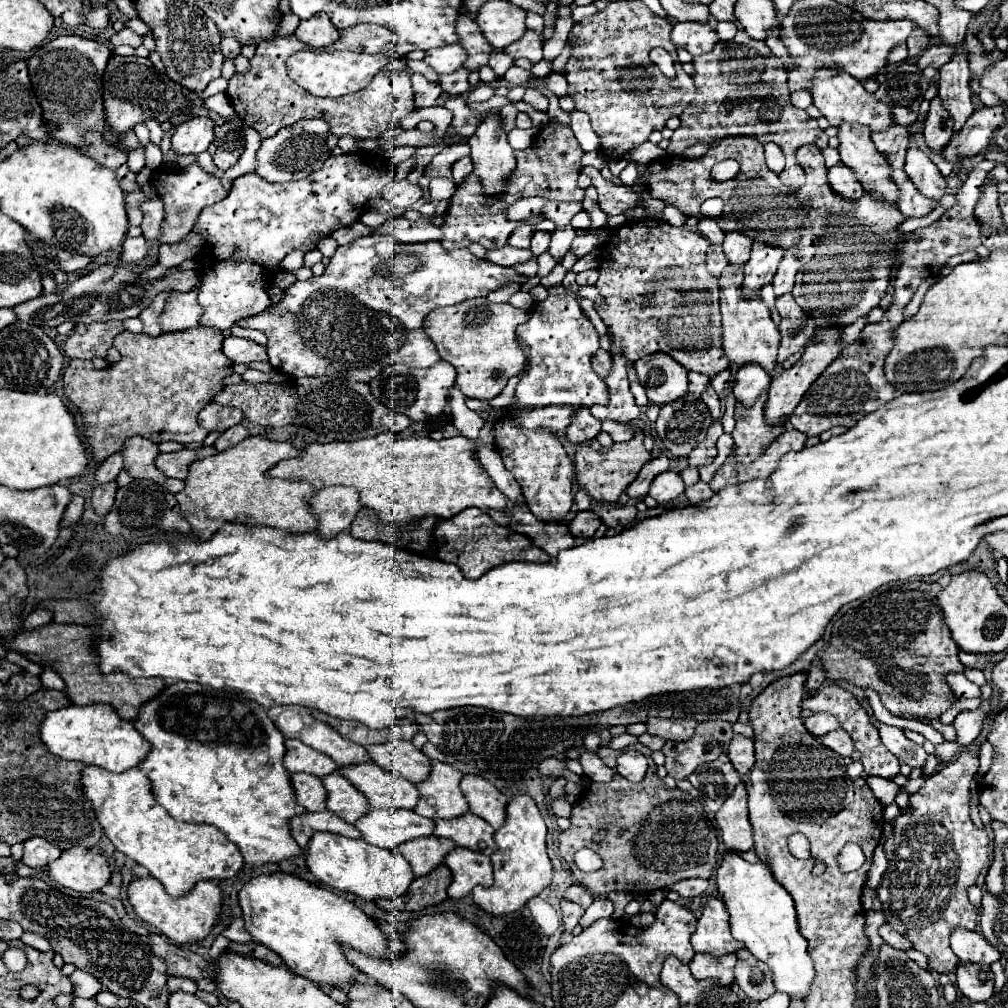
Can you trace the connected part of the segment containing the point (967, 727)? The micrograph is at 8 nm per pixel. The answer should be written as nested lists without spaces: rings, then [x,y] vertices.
[[[980,708],[978,710],[966,710],[966,712],[960,712],[954,720],[954,730],[956,730],[956,742],[960,746],[968,746],[972,744],[980,730],[982,730],[982,722],[986,718],[986,712],[982,712]]]

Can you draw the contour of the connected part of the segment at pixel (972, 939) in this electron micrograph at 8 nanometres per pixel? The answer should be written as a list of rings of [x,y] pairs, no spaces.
[[[954,928],[950,944],[952,952],[962,964],[992,964],[1000,960],[1000,952],[996,952],[994,946],[984,936],[980,936],[980,932]]]

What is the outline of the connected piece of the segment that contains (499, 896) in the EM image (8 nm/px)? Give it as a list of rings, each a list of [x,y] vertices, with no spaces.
[[[514,796],[506,806],[504,826],[496,830],[496,852],[490,856],[494,866],[494,884],[490,888],[474,888],[474,902],[496,916],[520,910],[532,896],[538,896],[552,880],[552,862],[546,854],[546,824],[530,796]]]

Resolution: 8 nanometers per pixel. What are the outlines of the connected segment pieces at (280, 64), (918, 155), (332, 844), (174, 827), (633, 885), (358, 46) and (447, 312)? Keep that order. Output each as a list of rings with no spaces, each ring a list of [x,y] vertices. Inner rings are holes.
[[[294,34],[274,40],[262,40],[256,46],[256,54],[250,60],[250,70],[244,74],[234,74],[228,82],[228,98],[236,114],[250,124],[260,138],[274,136],[280,128],[286,128],[298,120],[322,118],[330,124],[330,130],[336,136],[352,136],[354,140],[378,138],[382,132],[396,128],[400,120],[414,110],[414,90],[410,84],[410,74],[382,70],[374,80],[360,92],[340,96],[340,98],[318,98],[296,82],[290,80],[286,72],[286,60],[298,50],[306,50],[306,44],[300,42]]]
[[[910,142],[910,146],[908,146],[904,172],[910,176],[910,180],[916,184],[920,194],[924,194],[926,198],[930,198],[934,202],[940,202],[944,198],[946,178],[938,172],[938,168],[932,164],[932,160],[920,148],[916,148],[914,142]]]
[[[316,832],[310,838],[306,864],[310,872],[322,884],[336,888],[336,890],[352,892],[366,900],[374,900],[378,896],[400,898],[408,890],[410,882],[414,880],[410,864],[404,860],[400,852],[372,846],[362,838],[352,840],[352,838],[346,838],[340,834],[328,834],[328,832]]]
[[[86,766],[82,786],[110,842],[122,854],[146,866],[170,896],[184,896],[198,880],[232,878],[244,864],[240,850],[216,826],[176,822],[154,800],[150,782],[138,768],[114,774],[98,766]]]
[[[634,744],[634,750],[642,752],[650,766],[642,782],[630,782],[624,776],[616,774],[608,784],[590,784],[588,792],[582,794],[578,806],[572,808],[572,824],[568,830],[560,834],[560,856],[568,862],[574,878],[586,886],[594,896],[606,896],[616,890],[624,890],[630,894],[652,894],[654,890],[668,890],[678,880],[686,878],[710,878],[716,870],[716,850],[718,850],[718,834],[716,828],[708,822],[704,816],[704,808],[698,800],[694,800],[690,794],[682,790],[666,790],[662,780],[656,776],[656,764],[652,760],[650,748],[644,744]],[[600,830],[608,830],[606,838],[596,844],[592,842],[592,836]],[[580,848],[592,848],[602,858],[602,868],[596,872],[582,872],[574,864],[574,852]]]
[[[358,24],[346,30],[340,30],[338,42],[326,47],[328,52],[334,50],[352,50],[352,52],[374,52],[374,48],[380,48],[378,52],[388,52],[396,46],[396,36],[378,24]]]
[[[474,298],[456,306],[432,310],[424,320],[424,332],[434,342],[442,360],[456,368],[456,388],[466,398],[490,400],[502,392],[508,378],[522,374],[526,366],[526,354],[520,348],[514,330],[528,318],[528,310]]]

